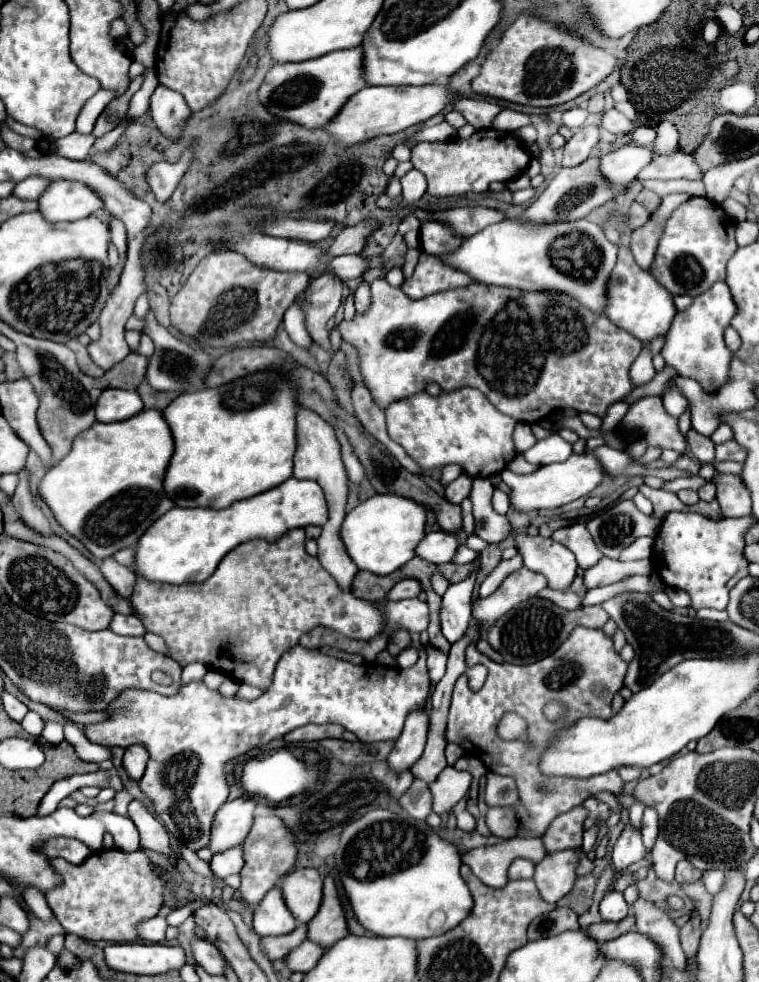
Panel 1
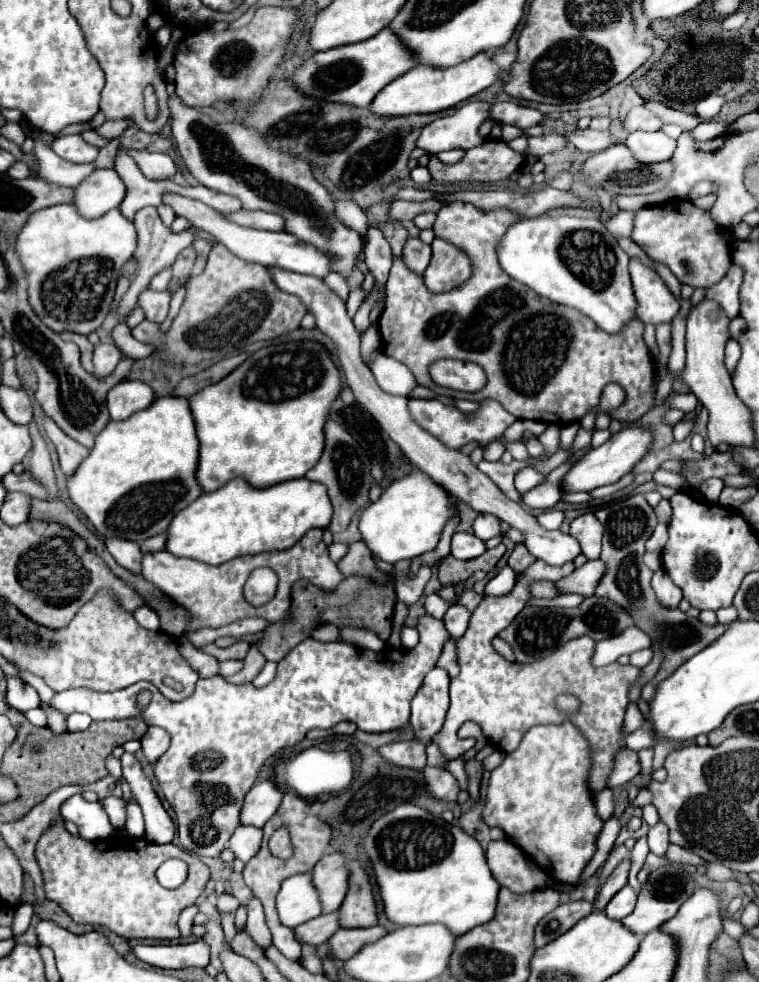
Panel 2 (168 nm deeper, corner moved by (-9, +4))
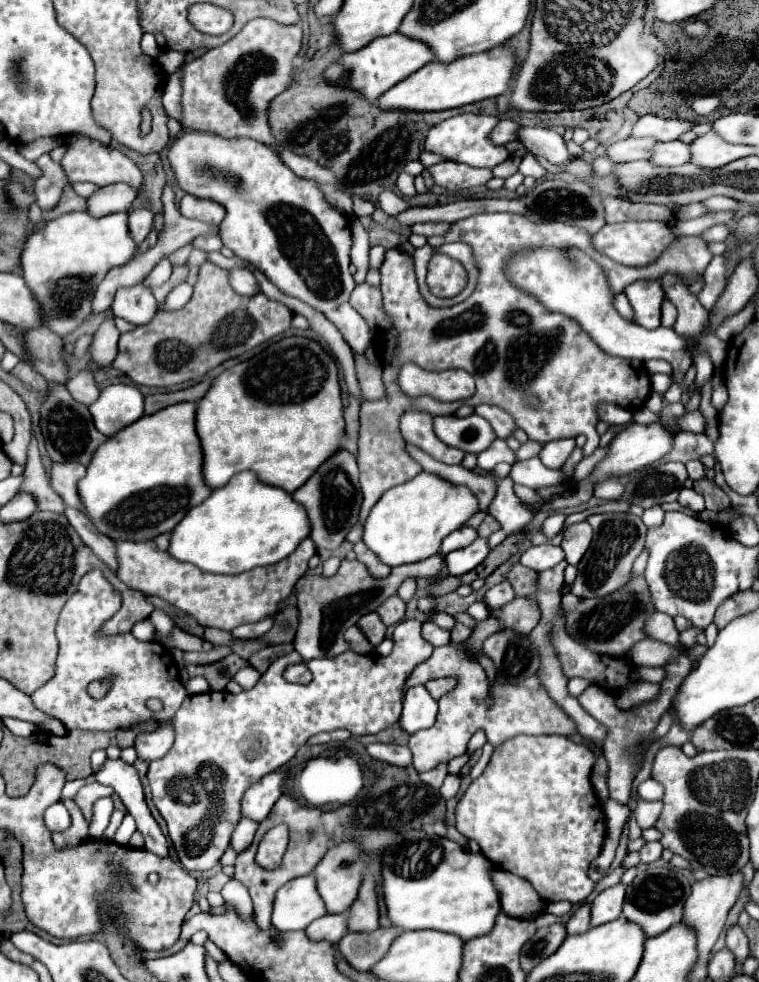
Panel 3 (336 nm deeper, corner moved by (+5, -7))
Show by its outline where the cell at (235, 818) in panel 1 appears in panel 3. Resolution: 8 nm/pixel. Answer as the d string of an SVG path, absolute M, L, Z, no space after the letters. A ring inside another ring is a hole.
M268 773L260 783L252 785L242 797L242 817L262 823L284 793L284 781L286 773Z

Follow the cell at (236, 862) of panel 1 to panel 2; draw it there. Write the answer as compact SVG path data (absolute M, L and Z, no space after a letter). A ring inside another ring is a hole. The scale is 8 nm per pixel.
M238 826L234 836L230 838L230 848L242 862L248 862L260 850L260 844L262 844L262 828L254 826Z

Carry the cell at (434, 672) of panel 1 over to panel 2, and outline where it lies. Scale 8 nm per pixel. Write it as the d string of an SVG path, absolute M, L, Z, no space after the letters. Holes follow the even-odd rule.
M434 668L426 674L424 684L412 698L412 718L410 724L416 732L416 740L428 744L430 738L442 728L448 712L448 684L450 678L446 670Z

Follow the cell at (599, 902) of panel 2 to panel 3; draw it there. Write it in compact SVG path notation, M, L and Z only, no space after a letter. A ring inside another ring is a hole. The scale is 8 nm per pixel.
M584 903L572 913L570 921L566 923L566 929L572 935L572 933L584 933L588 931L588 927L590 927L590 903Z

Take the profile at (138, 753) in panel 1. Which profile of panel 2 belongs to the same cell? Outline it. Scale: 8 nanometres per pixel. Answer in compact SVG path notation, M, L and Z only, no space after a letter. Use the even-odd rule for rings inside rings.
M150 726L148 732L142 736L142 752L146 754L148 762L156 762L170 746L170 734L162 728Z

